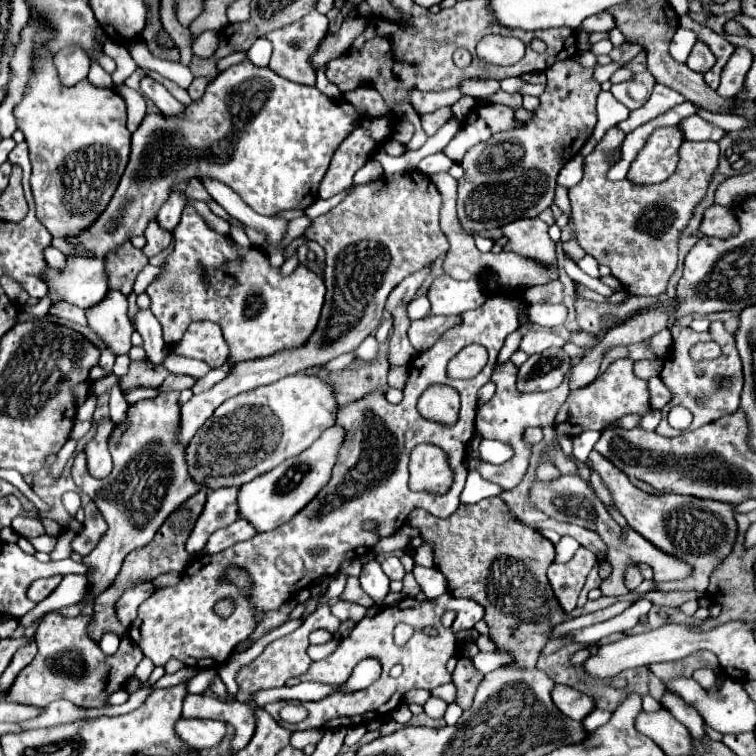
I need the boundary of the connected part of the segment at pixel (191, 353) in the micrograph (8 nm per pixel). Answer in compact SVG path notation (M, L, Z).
M211 321L193 323L187 329L183 341L179 345L175 345L173 351L183 357L201 359L201 361L209 363L213 369L221 367L229 357L229 349L227 349L227 341L223 339L223 333L221 333L219 325L215 325Z

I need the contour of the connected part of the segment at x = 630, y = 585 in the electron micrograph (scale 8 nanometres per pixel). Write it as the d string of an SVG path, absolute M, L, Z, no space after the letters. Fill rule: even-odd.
M631 563L631 565L627 567L627 571L625 571L625 587L632 591L641 585L641 581L643 581L643 577L641 577L637 565Z

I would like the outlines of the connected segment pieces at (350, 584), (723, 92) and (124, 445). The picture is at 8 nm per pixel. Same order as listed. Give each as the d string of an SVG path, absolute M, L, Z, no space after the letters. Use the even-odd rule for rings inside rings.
M353 576L348 577L345 589L341 593L341 599L351 601L351 603L357 603L357 605L363 605L363 607L373 607L375 605L375 601L371 601L371 597L367 597L361 591L359 578Z
M745 47L735 49L733 57L729 59L729 63L725 65L725 69L721 73L721 85L719 85L717 93L721 97L735 97L743 89L743 81L745 81L745 75L747 75L751 63L753 63L753 55Z
M167 391L157 399L133 403L129 407L127 419L119 423L109 437L113 471L103 479L95 479L91 473L87 473L87 459L83 451L75 457L71 469L73 481L81 493L95 501L97 509L103 513L109 525L107 533L99 539L99 545L83 557L83 563L93 569L89 575L93 591L85 601L93 601L101 591L105 591L115 581L127 553L147 545L167 515L187 497L199 491L199 485L191 481L187 463L183 461L183 449L187 445L175 445L179 409L181 403L177 391Z

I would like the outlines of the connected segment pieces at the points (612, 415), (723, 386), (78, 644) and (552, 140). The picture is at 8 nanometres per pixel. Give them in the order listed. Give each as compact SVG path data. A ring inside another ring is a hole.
M617 359L605 373L601 373L591 385L573 391L567 397L567 403L563 411L559 413L555 421L555 435L579 435L587 429L597 429L603 431L609 425L613 425L617 419L631 415L631 413L649 413L651 403L649 403L649 389L647 381L635 377L633 373L633 361L631 359Z
M715 321L713 327L709 331L705 331L705 333L697 333L697 331L689 329L689 327L679 327L679 325L671 325L669 331L671 331L671 337L673 337L673 347L671 347L669 355L665 357L661 379L673 391L673 399L671 399L669 405L663 407L663 419L661 419L659 427L657 427L657 433L665 435L665 437L681 433L681 431L673 429L667 423L667 413L669 413L671 407L683 405L683 407L687 407L693 413L693 423L689 425L689 431L693 431L693 429L697 429L697 427L701 427L705 423L713 423L719 417L737 411L739 409L739 401L741 401L741 389L743 389L743 371L741 371L741 359L739 359L737 347L735 347L735 339L723 327L721 321ZM699 341L715 341L715 343L719 343L721 349L723 349L721 357L719 359L707 359L707 361L693 361L689 351ZM697 371L703 371L705 375L697 377L695 375ZM697 397L707 397L703 409L697 407L697 403L695 403Z
M47 613L37 627L37 655L35 659L19 673L11 691L3 697L15 703L31 703L37 707L45 707L51 701L67 699L79 707L105 707L107 705L107 675L111 665L119 663L121 677L131 677L137 663L143 659L143 651L131 637L123 637L119 651L107 657L91 637L87 637L87 625L91 623L91 615L65 617L59 613Z
M557 61L545 71L547 85L543 95L539 95L539 107L533 111L533 117L525 121L519 129L495 133L489 141L475 145L475 149L469 149L463 155L461 163L465 175L457 181L457 211L459 221L467 233L483 233L503 227L521 217L537 217L543 209L551 207L559 171L575 153L579 153L597 123L595 101L601 85L593 79L593 71L595 69L587 69L577 61Z

